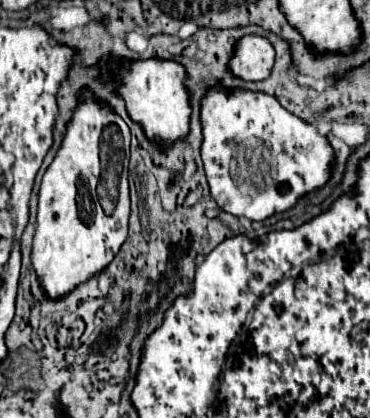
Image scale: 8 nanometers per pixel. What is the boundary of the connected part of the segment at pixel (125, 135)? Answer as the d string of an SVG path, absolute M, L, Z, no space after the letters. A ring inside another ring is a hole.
M90 96L80 100L74 118L68 124L60 152L48 166L40 184L32 266L48 298L66 298L72 290L76 290L76 286L88 282L92 274L100 274L100 270L104 270L104 266L112 262L112 258L124 244L130 217L130 190L126 180L130 142L131 132L119 115L106 106L96 104ZM101 134L102 146L99 154Z

